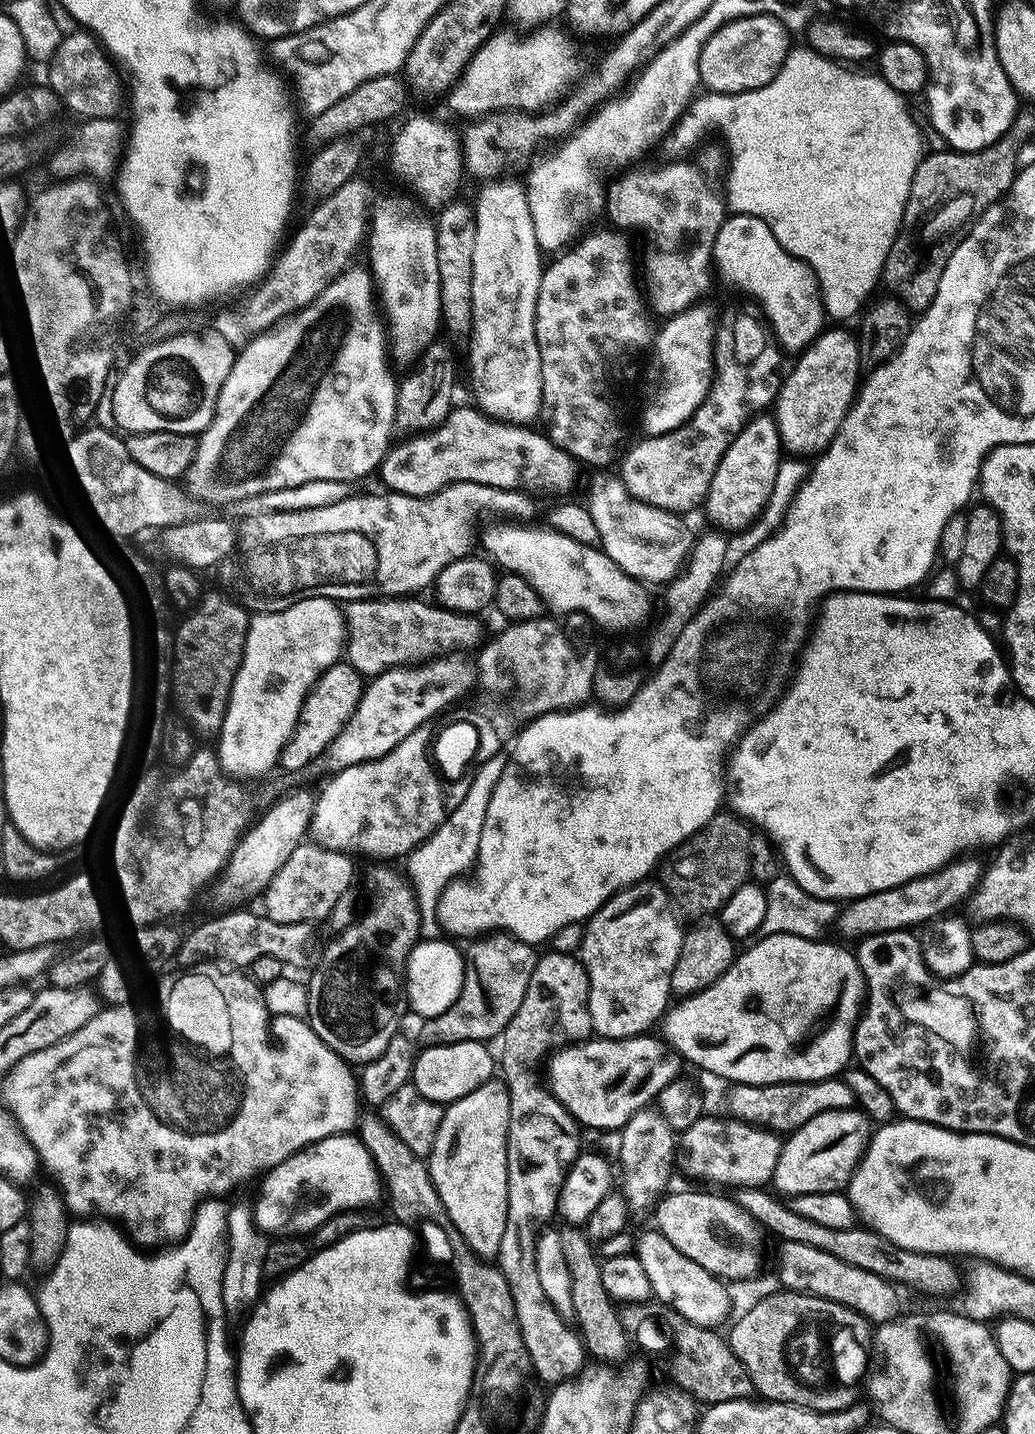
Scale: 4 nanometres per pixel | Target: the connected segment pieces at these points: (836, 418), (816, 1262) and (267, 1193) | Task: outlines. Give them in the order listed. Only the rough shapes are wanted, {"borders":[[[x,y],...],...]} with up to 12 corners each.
{"borders":[[[821,331],[783,377],[774,419],[792,454],[823,453],[862,380],[860,346]],[[785,1243],[785,1289],[844,1304],[876,1326],[897,1289],[814,1246]],[[356,1134],[269,1171],[262,1232],[310,1234],[375,1205],[382,1173]]]}

